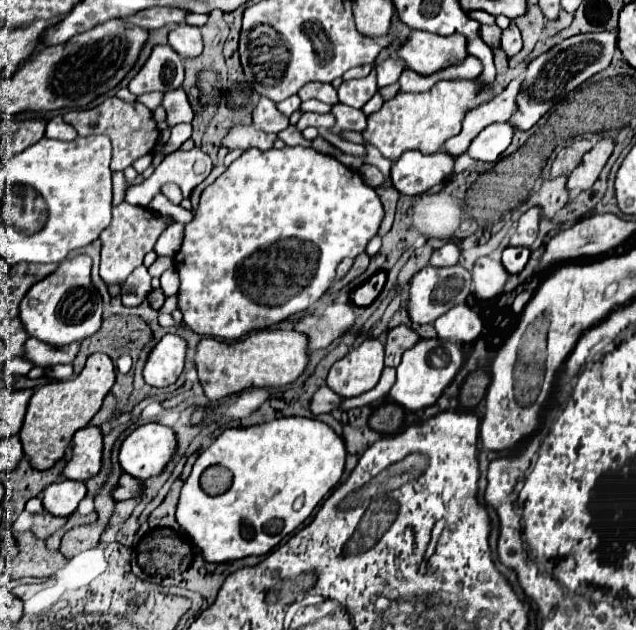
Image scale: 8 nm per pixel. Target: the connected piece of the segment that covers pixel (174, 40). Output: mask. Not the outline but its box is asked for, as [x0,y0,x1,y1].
[169,22,203,58]

